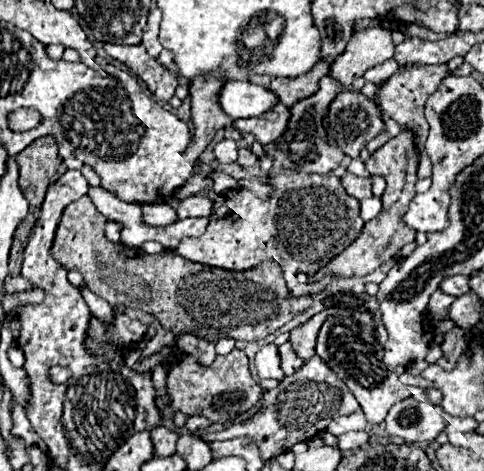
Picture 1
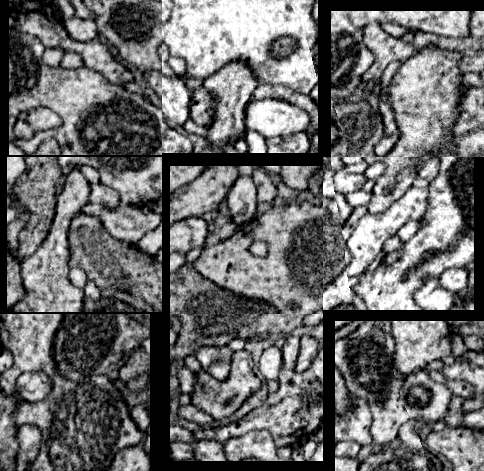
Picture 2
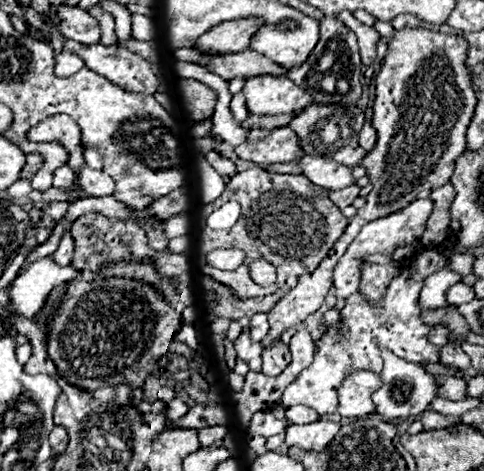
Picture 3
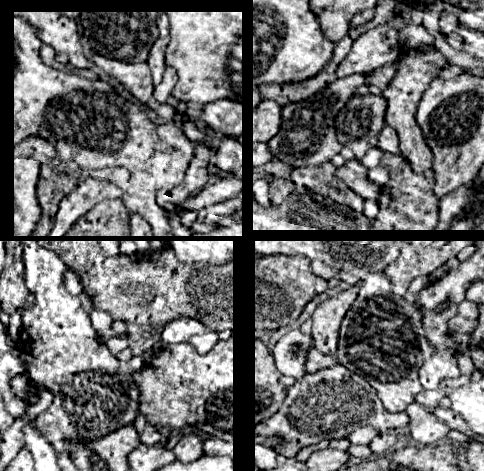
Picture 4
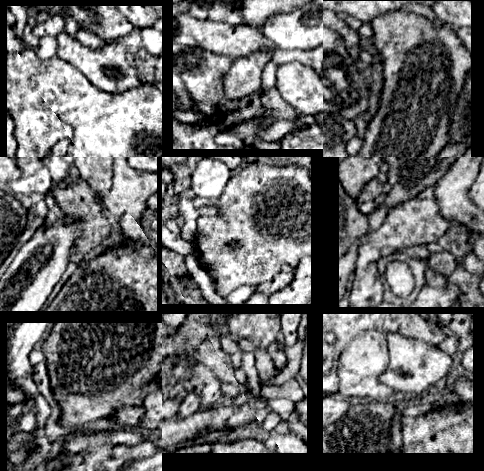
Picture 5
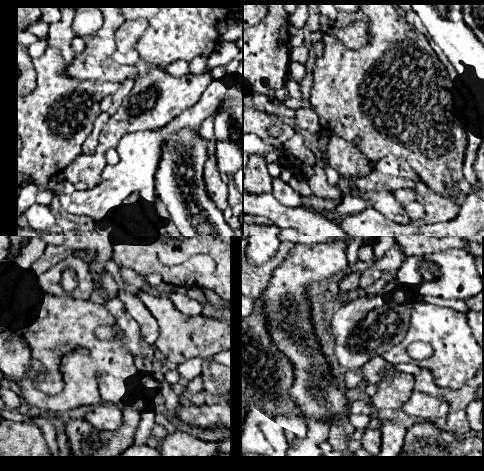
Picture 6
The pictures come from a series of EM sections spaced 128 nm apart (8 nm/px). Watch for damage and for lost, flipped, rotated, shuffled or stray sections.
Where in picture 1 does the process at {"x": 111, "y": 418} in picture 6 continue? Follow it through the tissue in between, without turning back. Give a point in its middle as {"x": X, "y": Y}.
{"x": 324, "y": 460}

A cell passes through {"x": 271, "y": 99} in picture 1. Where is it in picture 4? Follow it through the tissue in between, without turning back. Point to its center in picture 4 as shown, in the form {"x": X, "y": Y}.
{"x": 229, "y": 118}

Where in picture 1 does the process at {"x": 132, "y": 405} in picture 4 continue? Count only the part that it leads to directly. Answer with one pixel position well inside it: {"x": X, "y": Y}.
{"x": 84, "y": 422}

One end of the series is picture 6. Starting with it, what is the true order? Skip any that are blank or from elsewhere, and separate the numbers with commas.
6, 5, 3, 2, 1, 4

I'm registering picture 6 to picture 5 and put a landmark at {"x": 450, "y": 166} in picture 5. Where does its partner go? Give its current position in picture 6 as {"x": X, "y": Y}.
{"x": 294, "y": 414}

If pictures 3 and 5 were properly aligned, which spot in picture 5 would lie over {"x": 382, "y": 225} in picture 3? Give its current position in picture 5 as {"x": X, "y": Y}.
{"x": 402, "y": 216}

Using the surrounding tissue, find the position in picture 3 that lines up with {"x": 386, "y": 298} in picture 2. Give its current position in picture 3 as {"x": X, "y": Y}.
{"x": 385, "y": 307}

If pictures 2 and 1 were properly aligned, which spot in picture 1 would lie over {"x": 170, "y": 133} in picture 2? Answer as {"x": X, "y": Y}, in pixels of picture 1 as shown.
{"x": 162, "y": 114}

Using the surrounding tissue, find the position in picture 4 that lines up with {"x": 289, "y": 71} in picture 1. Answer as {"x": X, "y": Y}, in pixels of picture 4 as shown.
{"x": 292, "y": 70}

